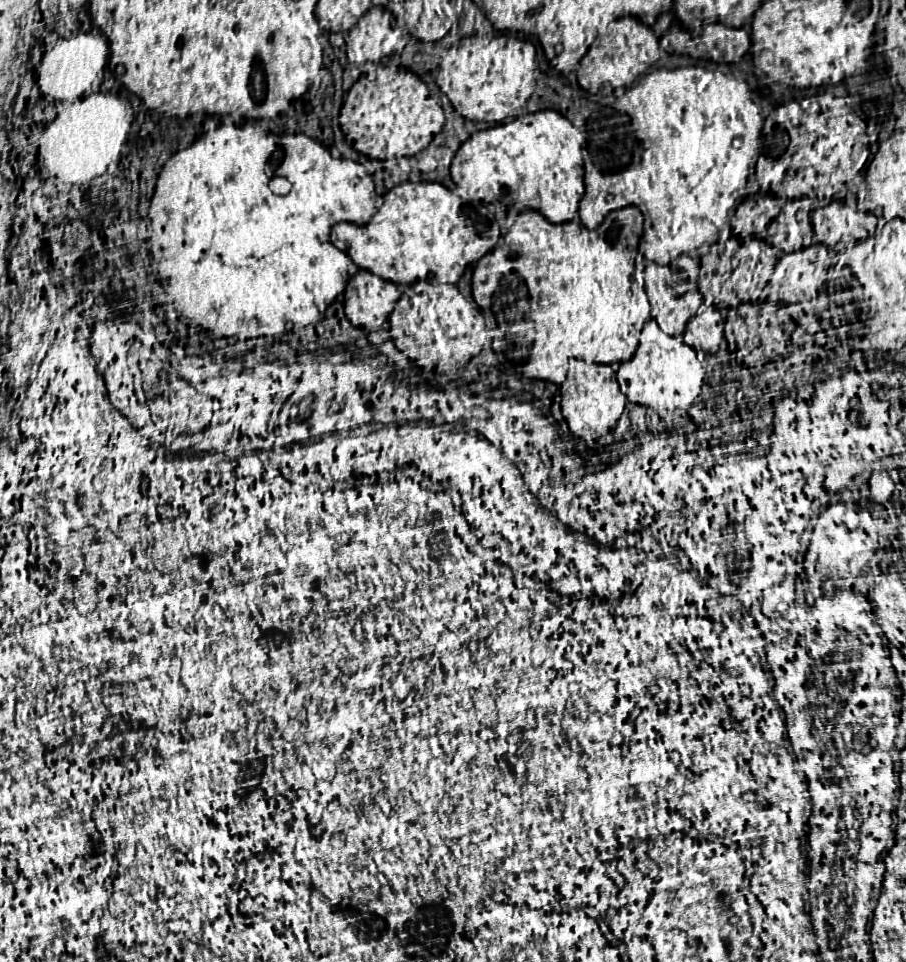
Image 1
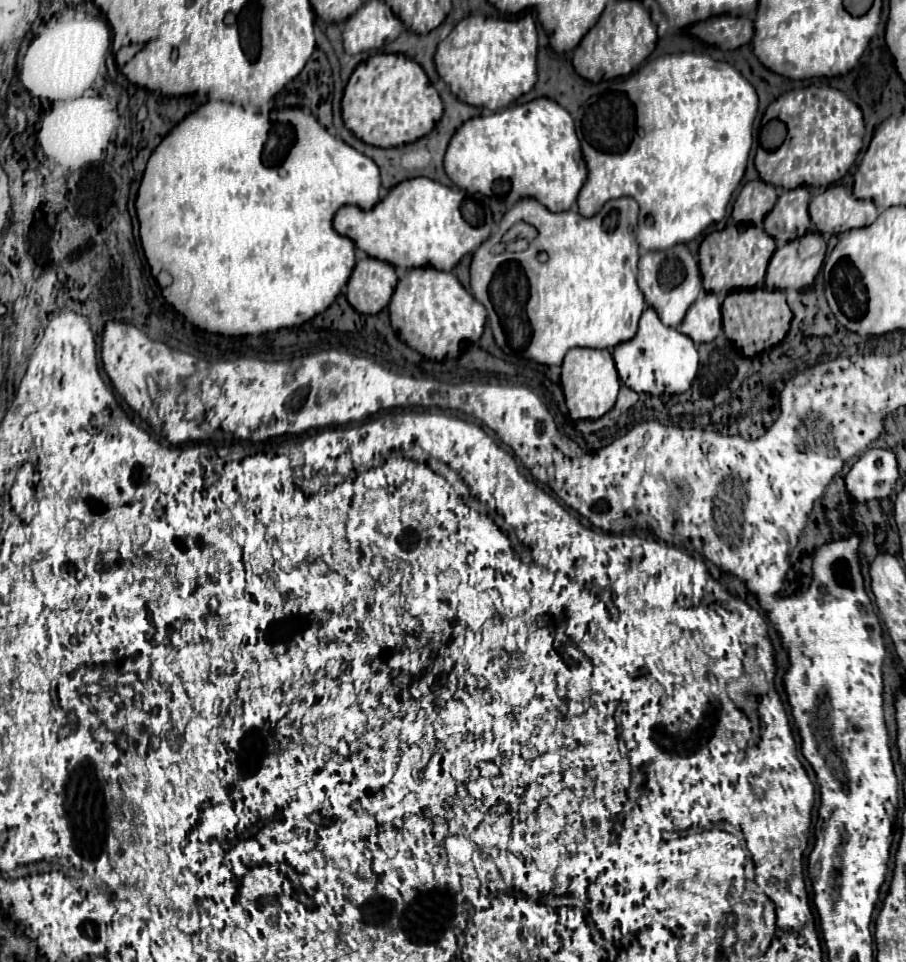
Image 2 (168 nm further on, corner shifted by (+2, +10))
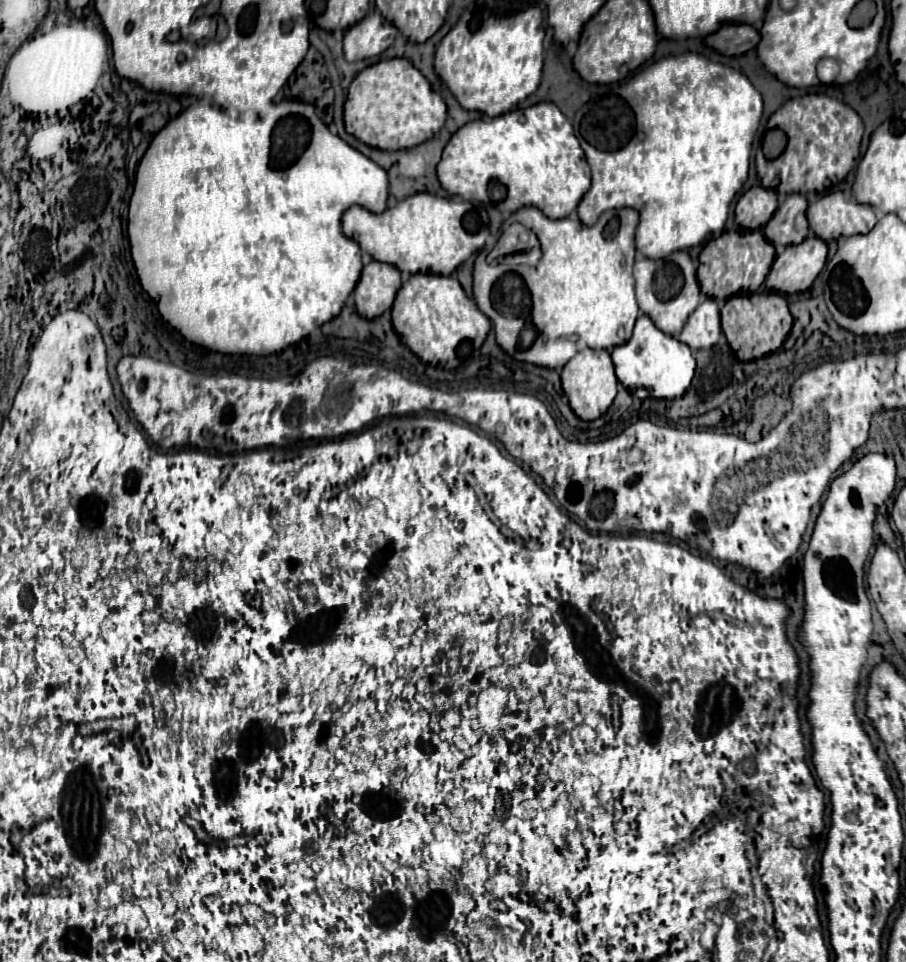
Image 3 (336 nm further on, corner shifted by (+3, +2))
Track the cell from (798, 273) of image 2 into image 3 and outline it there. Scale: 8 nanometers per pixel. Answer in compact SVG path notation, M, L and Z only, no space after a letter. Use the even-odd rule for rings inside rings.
M808 237L800 245L786 247L776 257L766 277L766 289L788 295L810 289L826 263L826 255L826 243L816 237Z

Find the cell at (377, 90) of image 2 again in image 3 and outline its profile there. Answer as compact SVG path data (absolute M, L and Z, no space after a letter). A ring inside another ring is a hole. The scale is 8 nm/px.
M408 59L378 61L362 69L348 87L344 105L346 131L368 147L384 151L410 149L438 133L444 121L446 103Z

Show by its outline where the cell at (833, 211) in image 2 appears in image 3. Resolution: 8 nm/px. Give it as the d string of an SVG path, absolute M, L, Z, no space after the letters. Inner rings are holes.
M842 191L824 195L808 207L806 215L810 229L822 241L868 233L876 225L872 207L844 199Z

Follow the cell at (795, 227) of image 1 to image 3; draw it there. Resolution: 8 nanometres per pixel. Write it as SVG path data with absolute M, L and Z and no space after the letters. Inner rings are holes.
M790 195L774 213L774 217L766 223L764 235L776 247L798 245L808 235L808 221L806 221L806 197L804 195Z

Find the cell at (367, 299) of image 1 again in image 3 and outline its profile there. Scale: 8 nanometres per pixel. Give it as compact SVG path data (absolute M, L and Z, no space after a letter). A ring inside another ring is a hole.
M372 261L368 263L354 289L354 303L360 317L376 319L392 307L400 289L400 271L394 265Z

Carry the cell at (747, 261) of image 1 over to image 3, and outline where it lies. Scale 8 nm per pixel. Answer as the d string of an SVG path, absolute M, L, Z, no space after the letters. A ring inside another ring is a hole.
M736 231L738 237L718 237L710 241L700 253L698 281L704 297L728 299L732 295L756 293L774 261L774 245L760 231Z

